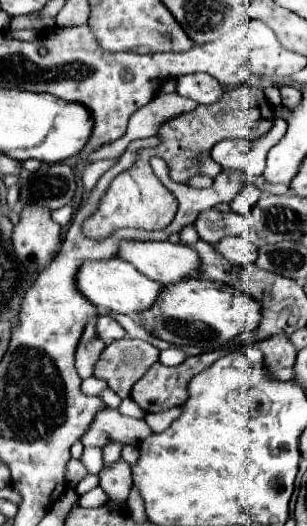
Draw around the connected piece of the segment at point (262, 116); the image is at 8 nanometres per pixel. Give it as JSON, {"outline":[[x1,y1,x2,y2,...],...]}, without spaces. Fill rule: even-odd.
{"outline":[[260,86,232,88,216,104,198,106,192,112,174,116,168,122,164,122,156,134,162,140,160,158,166,160,168,168,170,168,170,178,174,182,184,182,190,176,198,174,198,168,194,164,198,154,212,150,212,146,216,142,226,140,226,138,256,140,262,136,262,130,270,130,270,126,274,124,274,118,276,118,274,106,268,102,264,88,260,88]]}

